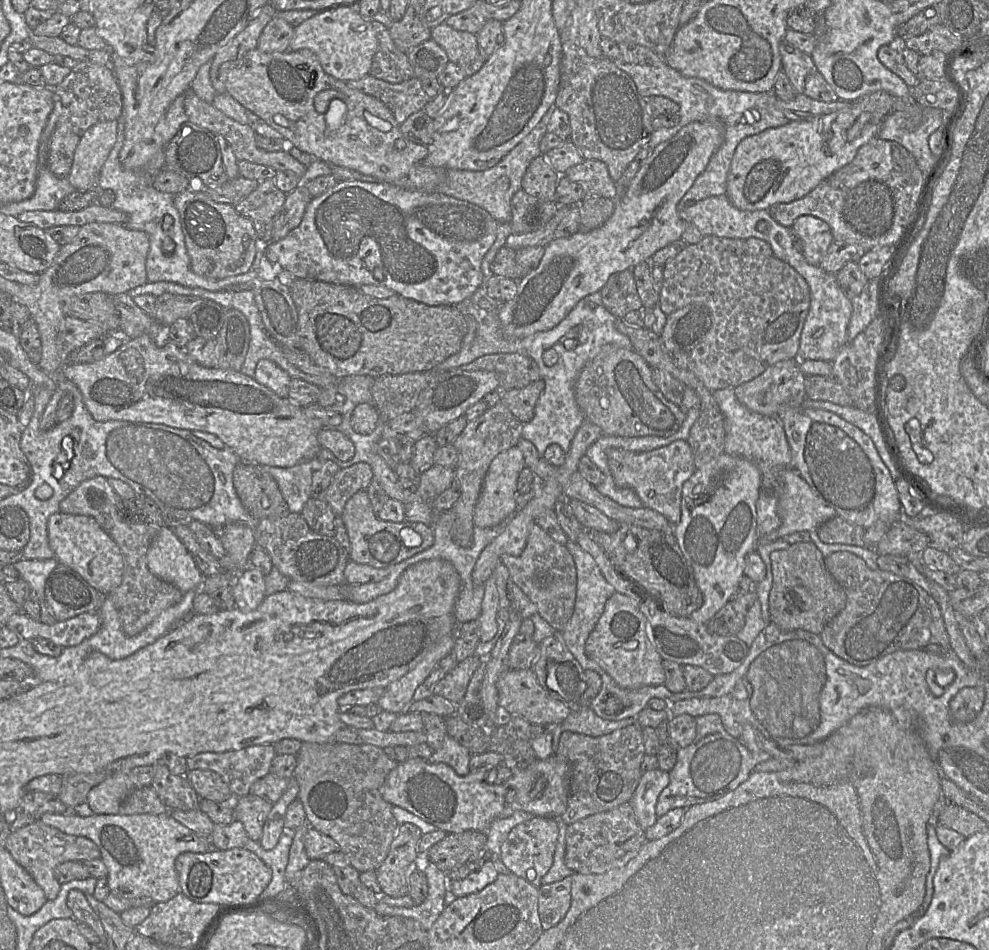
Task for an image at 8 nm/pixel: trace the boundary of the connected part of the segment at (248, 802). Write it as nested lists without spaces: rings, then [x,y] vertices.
[[[252,794],[232,801],[235,819],[243,824],[249,839],[253,841],[260,840],[272,807],[270,802]]]

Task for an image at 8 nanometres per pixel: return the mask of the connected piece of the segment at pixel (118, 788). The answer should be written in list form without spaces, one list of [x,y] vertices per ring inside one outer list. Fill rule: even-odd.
[[[128,772],[112,773],[93,787],[87,796],[87,804],[94,814],[118,814],[121,803],[136,788]]]

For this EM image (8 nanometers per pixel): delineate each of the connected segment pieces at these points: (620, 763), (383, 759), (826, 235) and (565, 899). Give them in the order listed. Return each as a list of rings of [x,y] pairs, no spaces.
[[[635,723],[598,737],[570,731],[561,734],[554,755],[570,765],[567,808],[561,815],[567,825],[631,800],[640,781],[641,763],[646,755],[642,729]]]
[[[304,742],[296,756],[293,777],[298,782],[298,799],[303,804],[310,826],[335,840],[358,872],[376,871],[385,861],[399,826],[392,813],[393,805],[381,795],[387,775],[398,762],[390,759],[382,748],[371,744]]]
[[[802,215],[794,221],[792,229],[804,243],[803,255],[806,261],[820,266],[822,258],[834,241],[830,226],[815,216]]]
[[[572,877],[539,886],[538,913],[543,930],[557,925],[571,905]]]

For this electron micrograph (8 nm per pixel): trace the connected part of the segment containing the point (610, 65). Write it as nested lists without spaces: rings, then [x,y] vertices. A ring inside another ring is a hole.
[[[573,42],[562,43],[560,81],[554,104],[567,113],[571,133],[569,140],[577,147],[584,160],[604,162],[613,181],[617,182],[639,151],[648,144],[653,132],[653,115],[647,99],[642,97],[632,78],[606,56],[594,58]]]

